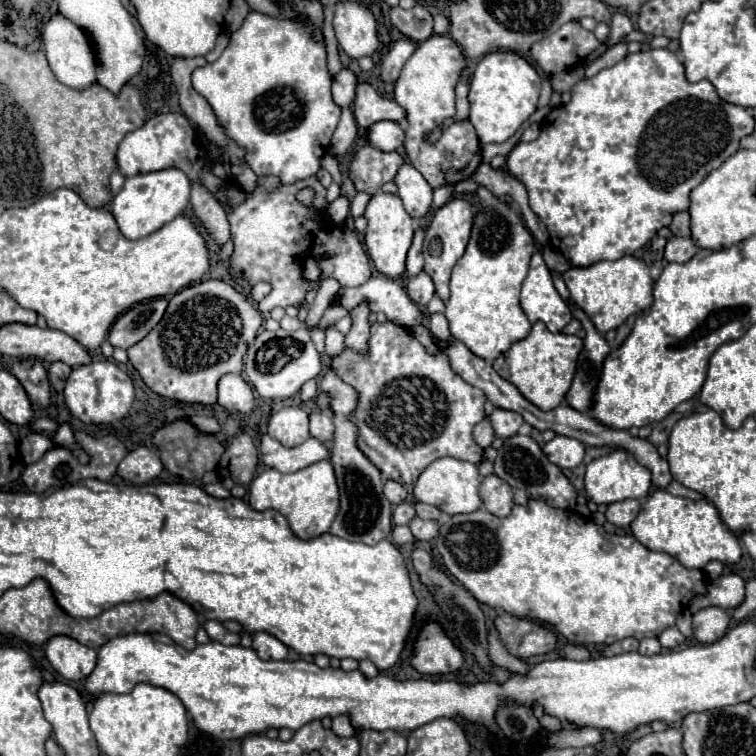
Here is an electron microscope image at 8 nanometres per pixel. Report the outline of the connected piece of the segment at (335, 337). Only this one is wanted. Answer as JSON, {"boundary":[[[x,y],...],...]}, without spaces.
{"boundary":[[[325,330],[325,334],[327,334],[325,352],[327,352],[329,356],[337,356],[337,354],[345,348],[345,344],[343,344],[343,334],[337,332],[337,330]]]}

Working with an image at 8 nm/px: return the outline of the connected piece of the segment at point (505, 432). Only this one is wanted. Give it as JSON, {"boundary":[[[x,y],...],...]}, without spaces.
{"boundary":[[[495,408],[493,414],[489,416],[489,420],[491,420],[493,428],[495,428],[495,434],[503,436],[503,438],[509,438],[509,436],[517,434],[519,426],[523,424],[523,418],[517,412],[503,410],[503,408]]]}

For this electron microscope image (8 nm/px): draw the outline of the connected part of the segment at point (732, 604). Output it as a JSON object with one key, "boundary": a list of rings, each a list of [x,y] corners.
{"boundary":[[[725,574],[709,584],[707,594],[695,596],[689,604],[689,610],[693,614],[707,606],[731,610],[737,608],[743,600],[745,600],[745,580],[739,574]]]}

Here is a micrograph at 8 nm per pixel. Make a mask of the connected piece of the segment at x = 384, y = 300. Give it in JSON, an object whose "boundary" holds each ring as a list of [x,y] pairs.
{"boundary":[[[375,276],[357,288],[341,288],[339,302],[347,310],[355,308],[361,300],[369,300],[371,312],[383,312],[389,322],[413,328],[417,324],[427,326],[427,316],[421,308],[407,296],[399,280],[389,280],[385,276]]]}

